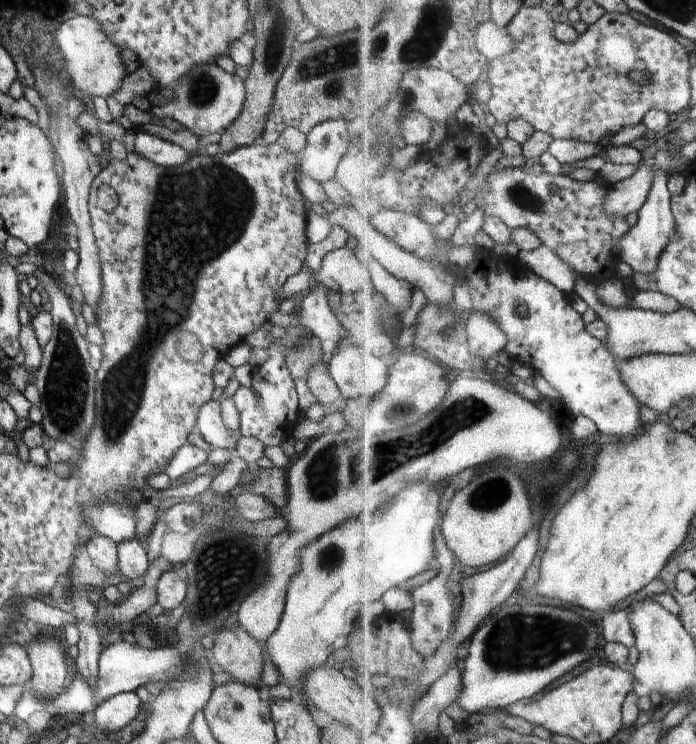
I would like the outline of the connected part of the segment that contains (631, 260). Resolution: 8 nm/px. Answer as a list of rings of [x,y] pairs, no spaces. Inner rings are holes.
[[[662,166],[655,167],[654,184],[650,189],[648,203],[639,213],[637,225],[617,243],[616,256],[619,260],[630,264],[634,269],[634,273],[655,275],[659,271],[661,257],[677,237],[677,221],[673,214],[673,195],[669,188],[670,180],[671,175],[666,170],[662,170]]]

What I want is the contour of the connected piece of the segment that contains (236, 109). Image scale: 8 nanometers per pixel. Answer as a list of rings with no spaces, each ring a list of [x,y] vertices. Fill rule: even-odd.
[[[214,62],[199,65],[189,71],[181,84],[172,90],[177,96],[176,100],[165,105],[154,105],[149,112],[158,121],[176,120],[197,138],[213,133],[220,134],[231,126],[242,113],[247,94],[243,80],[224,72]]]

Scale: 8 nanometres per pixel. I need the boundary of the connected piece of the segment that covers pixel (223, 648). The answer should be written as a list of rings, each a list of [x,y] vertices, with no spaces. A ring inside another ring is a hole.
[[[238,624],[236,626],[237,628],[234,629],[228,630],[222,628],[220,631],[216,632],[218,638],[215,640],[212,654],[214,655],[214,660],[216,660],[218,666],[222,668],[223,672],[226,672],[226,674],[229,674],[230,677],[234,678],[235,683],[256,686],[261,680],[264,670],[261,646]]]

